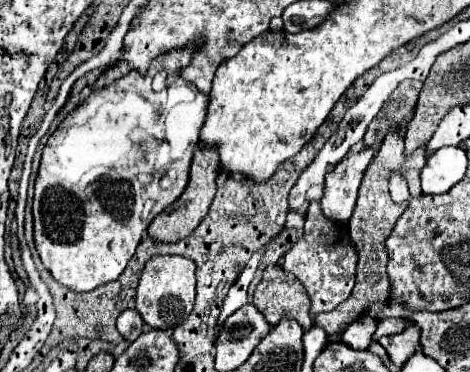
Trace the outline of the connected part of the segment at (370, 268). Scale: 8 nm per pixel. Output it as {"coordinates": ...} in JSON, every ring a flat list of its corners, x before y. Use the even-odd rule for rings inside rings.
{"coordinates":[[392,127,388,131,388,135,384,137,382,141,382,147,378,149,378,153,374,155,372,163,368,165,366,173,364,173,364,179,362,179,362,185,360,185,360,193,358,193,358,201,356,201,356,207,354,207,354,213,350,217,350,239,352,243,356,245,358,249,358,273,356,273,356,285,352,289,352,295,340,303,336,309,328,311,328,313,320,313,316,315,316,325,322,327,328,335,336,333,340,329,340,325,348,319,348,317,354,317,358,319,360,313,364,313,364,309,372,303,372,301,382,301,382,299,388,299,390,295,390,289,392,289,392,283,388,279,388,273,386,273,386,263,388,263,388,253,386,253,386,239,388,235,392,233,398,217,406,211,408,203,394,203,390,199,390,191,388,191,388,177,392,171,402,171,406,181,408,181,408,187,410,187,410,195,422,195,422,189,420,189,420,169,424,167,426,163,426,145,418,147,412,155,404,155,404,133,400,131,400,127]]}

